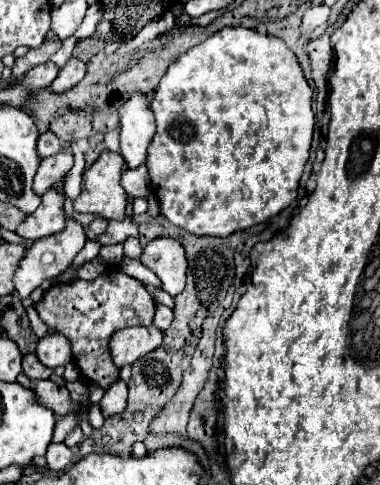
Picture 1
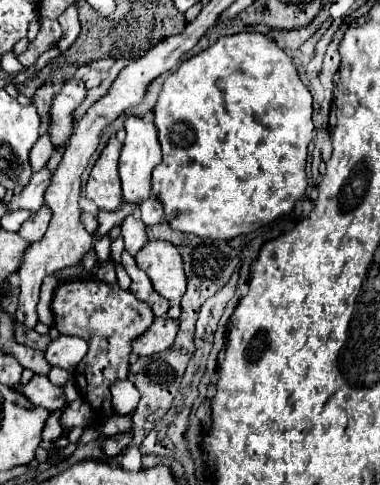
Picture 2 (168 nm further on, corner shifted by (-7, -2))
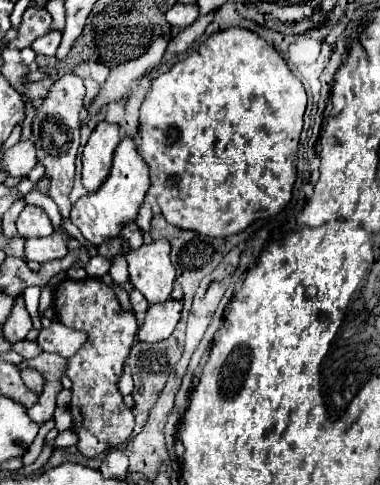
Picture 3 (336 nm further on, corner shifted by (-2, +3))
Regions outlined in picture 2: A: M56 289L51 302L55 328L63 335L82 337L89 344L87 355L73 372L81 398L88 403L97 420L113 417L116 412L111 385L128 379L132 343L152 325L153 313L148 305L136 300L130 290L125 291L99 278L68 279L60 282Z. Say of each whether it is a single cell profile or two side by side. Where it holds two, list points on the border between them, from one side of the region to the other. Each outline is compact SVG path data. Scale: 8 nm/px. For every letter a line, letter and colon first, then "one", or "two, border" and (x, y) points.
A: one

